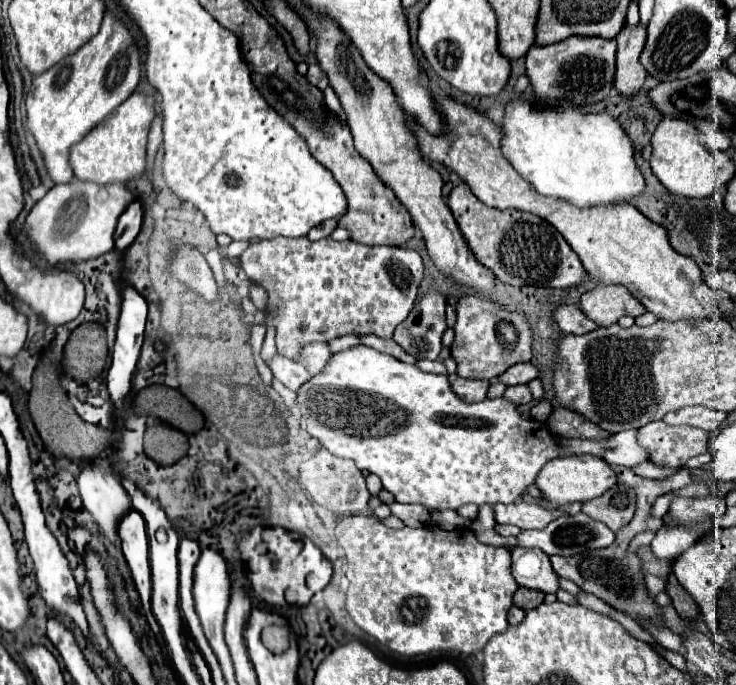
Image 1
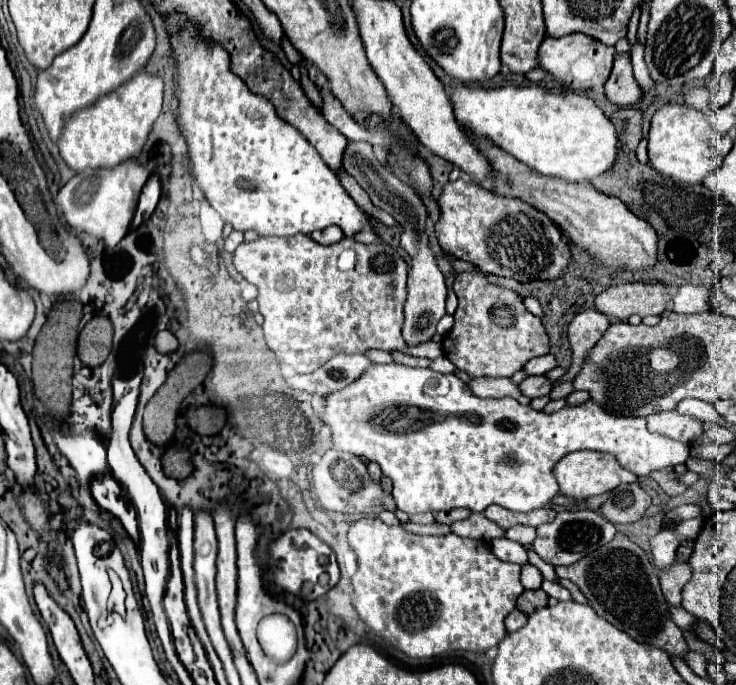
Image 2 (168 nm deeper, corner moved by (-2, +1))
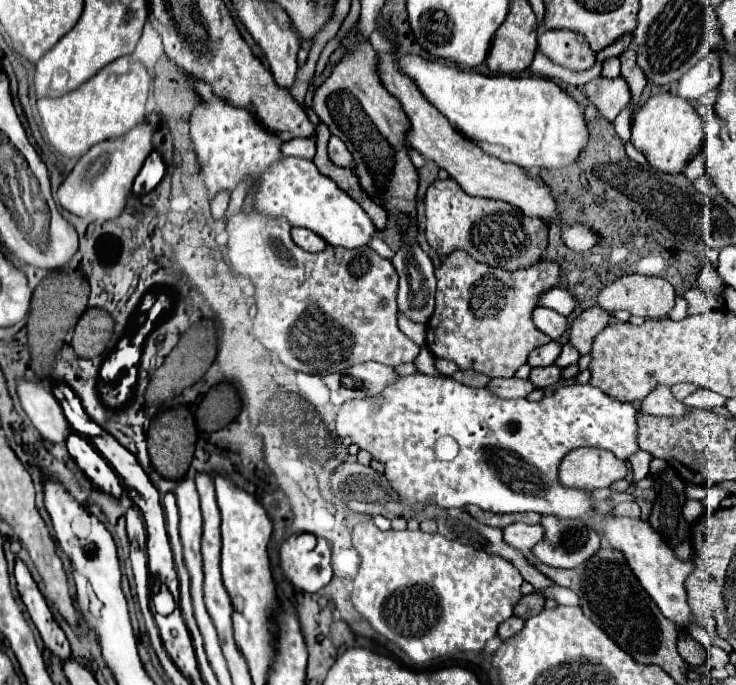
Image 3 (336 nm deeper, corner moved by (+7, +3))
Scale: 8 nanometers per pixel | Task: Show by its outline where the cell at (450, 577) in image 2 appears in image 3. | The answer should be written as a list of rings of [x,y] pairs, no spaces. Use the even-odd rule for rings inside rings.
[[[363,521],[353,529],[353,547],[359,551],[359,557],[361,557],[361,567],[359,567],[357,577],[353,579],[353,593],[351,593],[351,601],[353,601],[355,609],[371,623],[371,627],[375,631],[379,631],[391,643],[399,645],[415,665],[443,657],[453,651],[481,651],[485,647],[487,639],[497,635],[497,627],[513,615],[513,607],[521,597],[523,577],[519,575],[519,571],[513,565],[507,565],[507,561],[503,561],[501,557],[493,557],[489,553],[471,549],[471,545],[463,545],[459,541],[449,541],[449,539],[441,537],[439,533],[423,533],[423,531],[407,531],[407,529],[405,531],[393,531],[393,529],[381,531],[375,527],[373,521]]]

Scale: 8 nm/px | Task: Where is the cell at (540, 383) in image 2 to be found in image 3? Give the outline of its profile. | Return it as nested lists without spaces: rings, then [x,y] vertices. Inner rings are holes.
[[[547,365],[547,367],[535,367],[529,375],[529,381],[539,387],[539,389],[545,389],[545,387],[551,387],[553,383],[561,381],[561,367],[557,365]]]

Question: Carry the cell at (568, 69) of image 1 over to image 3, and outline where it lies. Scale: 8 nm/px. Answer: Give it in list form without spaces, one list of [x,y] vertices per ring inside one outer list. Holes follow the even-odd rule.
[[[551,29],[539,37],[539,49],[553,63],[571,71],[585,71],[595,65],[595,53],[581,33],[567,29]]]

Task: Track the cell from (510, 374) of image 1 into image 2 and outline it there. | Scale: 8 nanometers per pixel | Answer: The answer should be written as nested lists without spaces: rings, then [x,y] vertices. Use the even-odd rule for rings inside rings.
[[[548,353],[548,355],[544,355],[544,357],[534,357],[534,359],[530,359],[526,365],[524,365],[524,373],[526,375],[544,375],[544,373],[548,373],[550,369],[554,369],[556,367],[556,359]]]

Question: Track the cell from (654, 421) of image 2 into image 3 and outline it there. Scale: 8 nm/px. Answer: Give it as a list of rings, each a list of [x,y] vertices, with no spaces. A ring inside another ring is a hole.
[[[657,385],[643,399],[643,411],[647,415],[667,415],[667,417],[671,417],[671,415],[683,415],[685,409],[687,407],[671,395],[671,389],[667,385]]]

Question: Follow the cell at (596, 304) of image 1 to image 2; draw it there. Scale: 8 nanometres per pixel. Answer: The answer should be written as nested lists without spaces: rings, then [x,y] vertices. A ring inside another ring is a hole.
[[[664,283],[612,285],[594,299],[594,309],[610,319],[626,321],[630,315],[662,315],[670,303]]]

